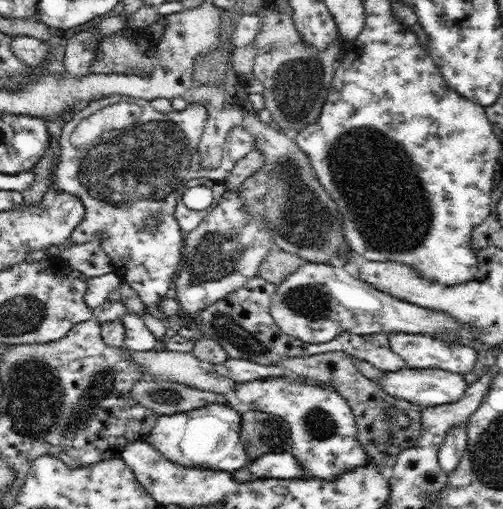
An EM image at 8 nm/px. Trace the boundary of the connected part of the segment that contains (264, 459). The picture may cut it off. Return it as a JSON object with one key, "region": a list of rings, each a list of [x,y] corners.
{"region":[[[291,452],[266,453],[258,460],[249,461],[248,469],[256,478],[300,479],[309,477],[306,469]]]}

